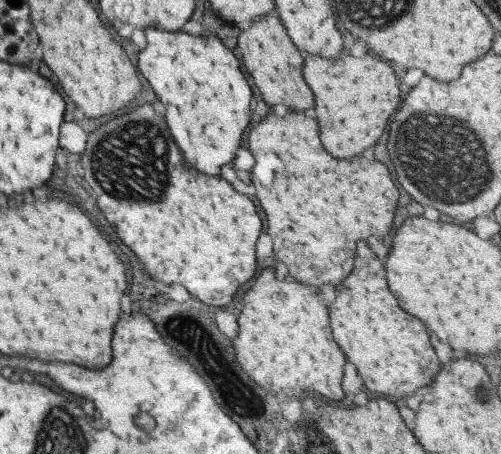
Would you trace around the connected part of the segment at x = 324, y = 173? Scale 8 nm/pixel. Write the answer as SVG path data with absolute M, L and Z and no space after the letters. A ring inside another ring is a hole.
M288 113L286 117L268 115L250 131L248 145L256 159L256 165L252 169L252 183L258 191L256 195L260 199L260 207L268 213L266 233L274 241L276 257L286 263L292 277L300 277L296 281L312 287L321 287L321 292L324 294L323 302L326 305L334 303L336 298L334 287L338 287L354 267L356 241L366 241L372 235L384 239L386 235L390 235L394 227L394 211L400 193L396 189L396 183L392 181L390 171L386 169L384 173L382 163L378 161L368 163L364 157L354 157L352 163L330 157L326 149L320 145L316 121L306 117L304 113Z

